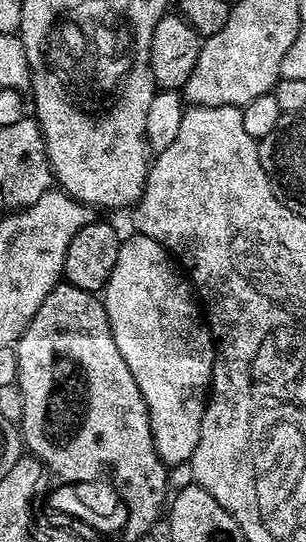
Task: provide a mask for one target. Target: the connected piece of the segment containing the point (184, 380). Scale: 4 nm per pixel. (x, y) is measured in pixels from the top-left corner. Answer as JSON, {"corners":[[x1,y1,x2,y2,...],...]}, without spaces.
{"corners":[[133,236,123,240,120,255,116,255,116,267,112,267,112,275,100,300,112,327,112,339,116,339,116,347,144,397,156,451,163,463,171,467,189,461,196,451,196,443,200,443,200,423,206,410,216,346,200,302,170,252,156,243,156,239]]}

